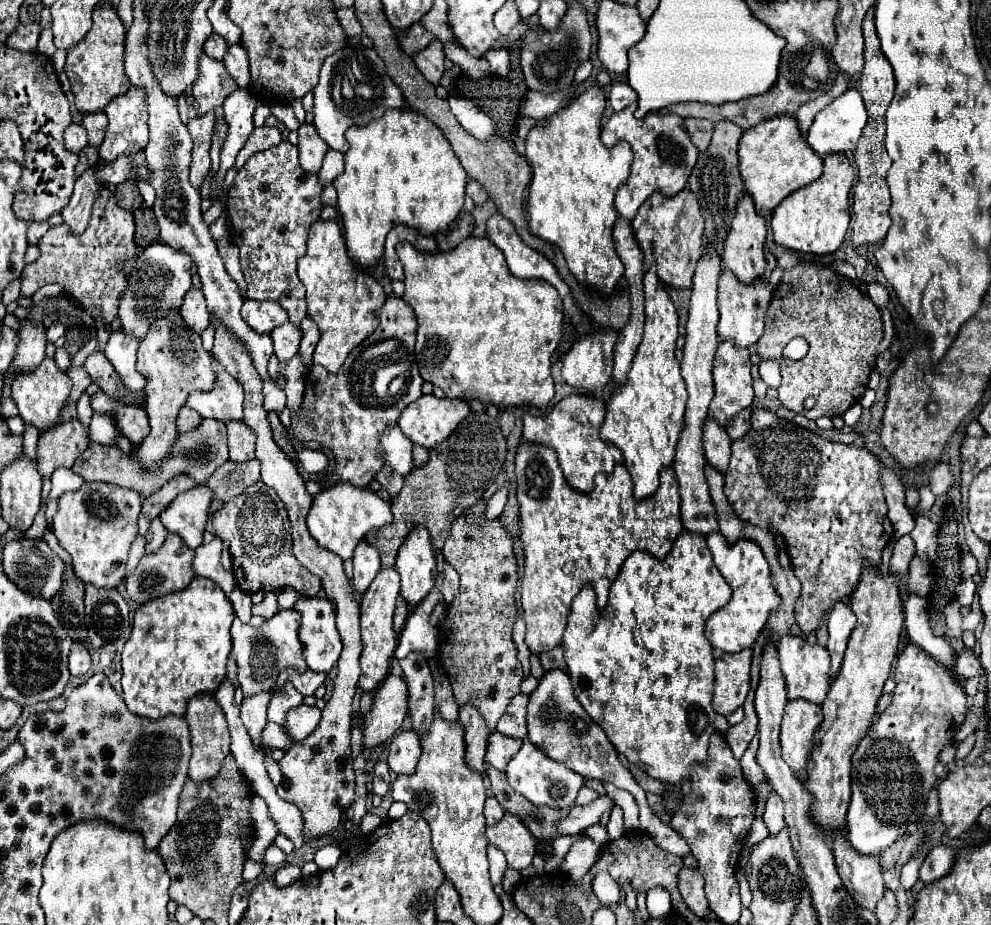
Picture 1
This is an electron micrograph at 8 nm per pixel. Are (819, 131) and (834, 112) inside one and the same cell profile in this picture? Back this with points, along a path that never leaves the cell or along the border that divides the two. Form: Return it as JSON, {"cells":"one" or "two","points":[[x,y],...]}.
{"cells":"one","points":[[827,122]]}

